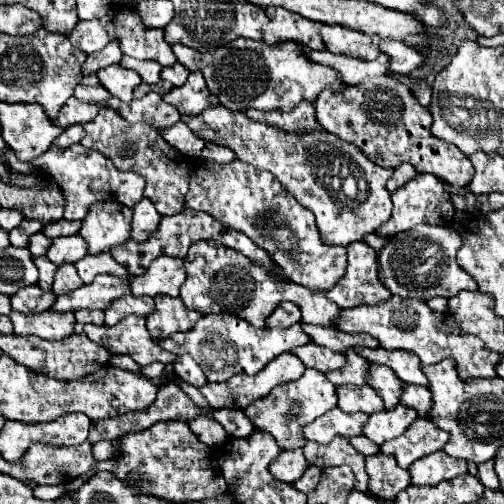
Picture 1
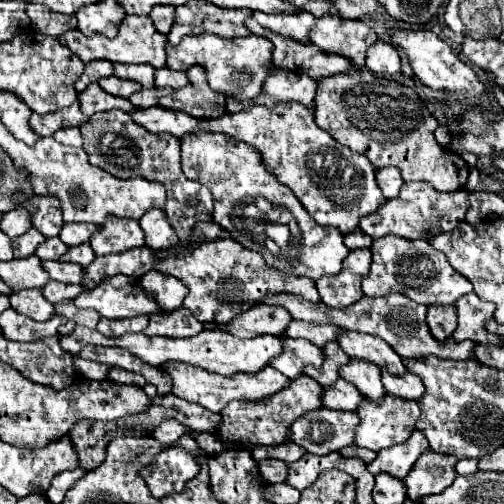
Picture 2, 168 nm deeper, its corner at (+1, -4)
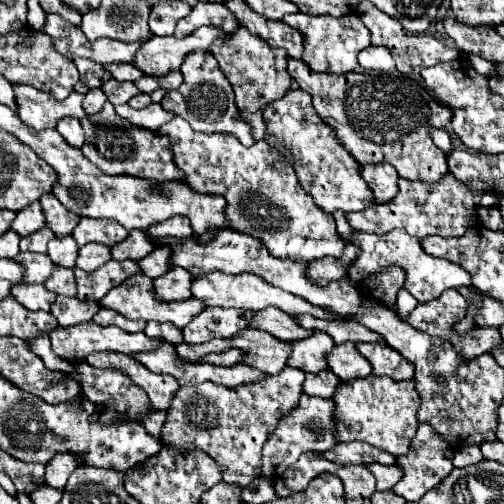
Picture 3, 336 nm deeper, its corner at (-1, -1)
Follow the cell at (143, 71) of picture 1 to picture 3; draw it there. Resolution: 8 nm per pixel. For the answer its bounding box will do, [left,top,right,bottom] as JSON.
[106,64,144,82]

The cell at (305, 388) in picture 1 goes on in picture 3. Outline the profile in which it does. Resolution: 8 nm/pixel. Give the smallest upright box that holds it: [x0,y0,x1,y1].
[162,366,306,486]

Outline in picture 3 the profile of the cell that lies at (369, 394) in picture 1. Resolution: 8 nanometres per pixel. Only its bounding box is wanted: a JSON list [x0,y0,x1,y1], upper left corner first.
[304,370,342,398]

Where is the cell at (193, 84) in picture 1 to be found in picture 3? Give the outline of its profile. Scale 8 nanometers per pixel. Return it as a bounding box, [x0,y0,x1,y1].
[162,50,254,146]

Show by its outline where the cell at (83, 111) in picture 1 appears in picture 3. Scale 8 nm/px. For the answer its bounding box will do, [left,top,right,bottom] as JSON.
[14,84,86,130]

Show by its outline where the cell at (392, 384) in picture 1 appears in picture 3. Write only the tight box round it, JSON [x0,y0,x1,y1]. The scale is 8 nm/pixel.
[328,342,372,382]

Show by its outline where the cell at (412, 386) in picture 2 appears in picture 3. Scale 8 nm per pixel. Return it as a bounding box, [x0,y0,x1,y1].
[360,344,414,380]

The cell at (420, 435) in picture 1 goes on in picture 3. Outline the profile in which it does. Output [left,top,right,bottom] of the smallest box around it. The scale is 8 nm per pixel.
[368,462,404,490]

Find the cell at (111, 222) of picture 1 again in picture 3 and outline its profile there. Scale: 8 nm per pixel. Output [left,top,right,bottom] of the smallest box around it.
[110,230,154,260]

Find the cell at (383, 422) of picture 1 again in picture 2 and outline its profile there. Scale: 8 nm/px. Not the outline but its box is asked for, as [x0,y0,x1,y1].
[356,393,420,451]

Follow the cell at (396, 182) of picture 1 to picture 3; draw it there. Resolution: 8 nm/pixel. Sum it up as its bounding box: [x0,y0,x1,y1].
[362,164,398,202]

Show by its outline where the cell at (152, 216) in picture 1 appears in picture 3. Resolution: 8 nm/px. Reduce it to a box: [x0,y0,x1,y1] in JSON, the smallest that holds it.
[148,218,194,240]

